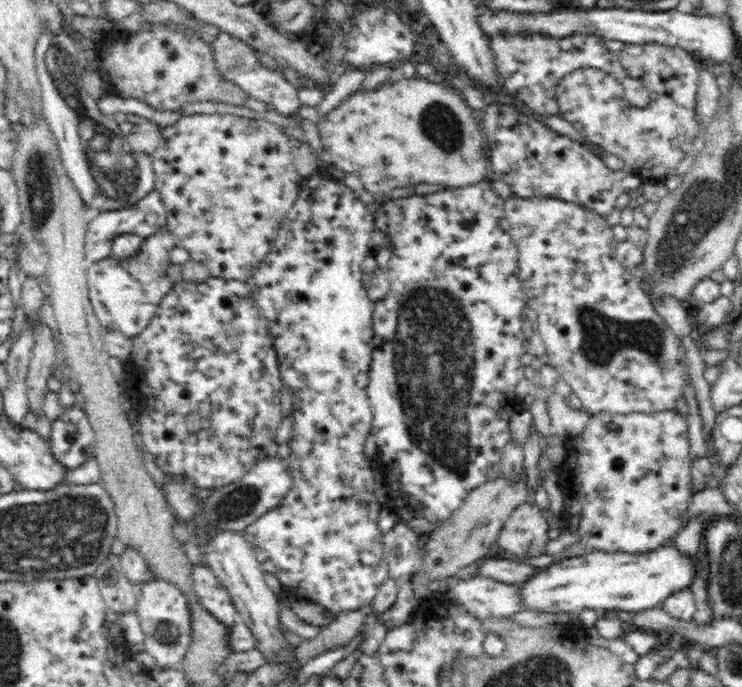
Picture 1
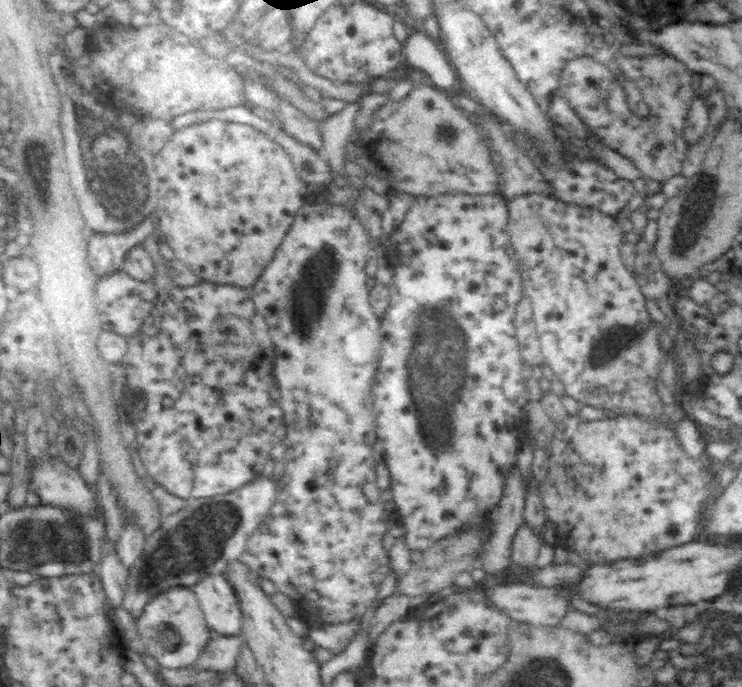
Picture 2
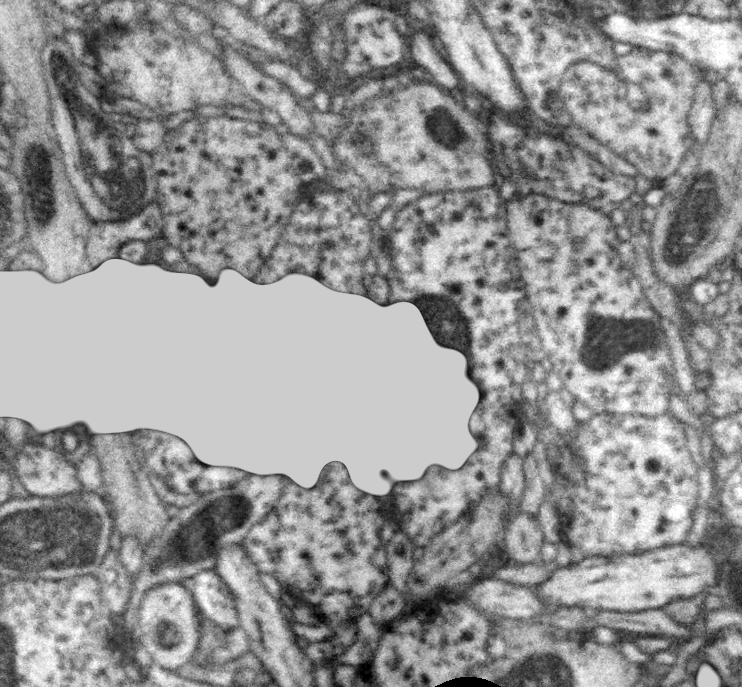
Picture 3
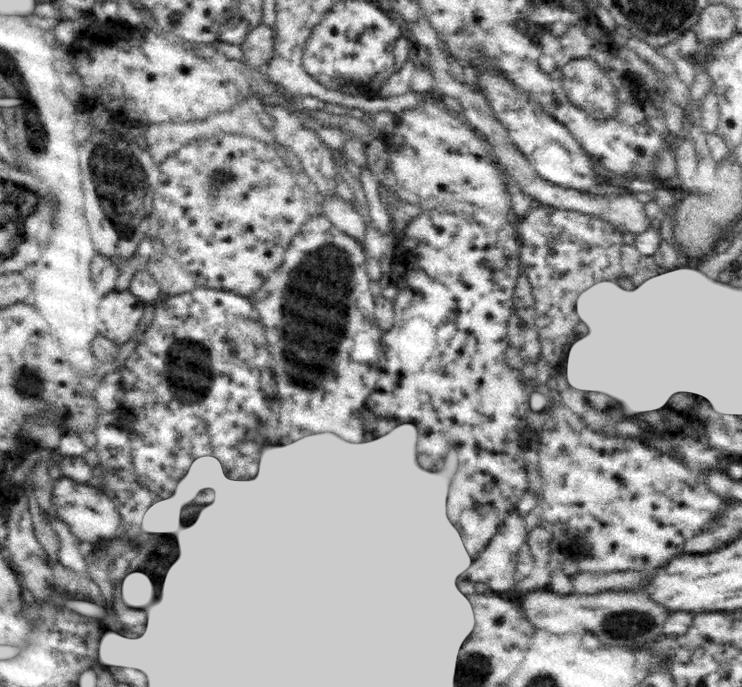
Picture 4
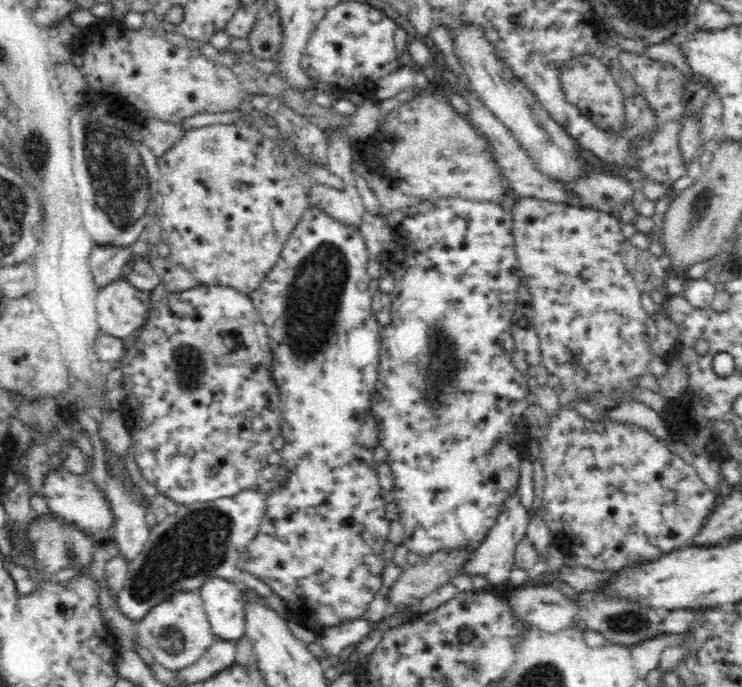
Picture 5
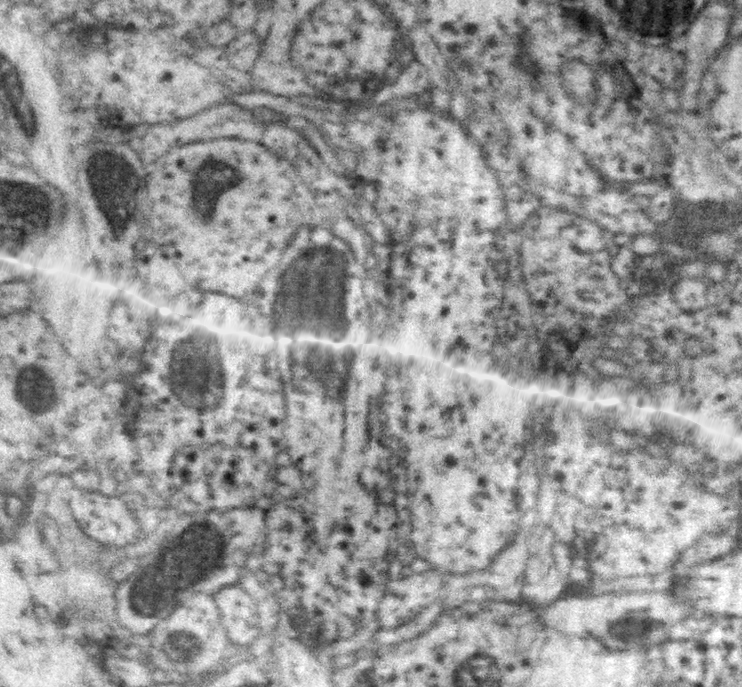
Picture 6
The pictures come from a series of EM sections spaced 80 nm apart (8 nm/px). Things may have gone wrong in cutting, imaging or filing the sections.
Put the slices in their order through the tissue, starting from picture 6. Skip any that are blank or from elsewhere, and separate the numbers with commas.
6, 4, 5, 2, 3, 1

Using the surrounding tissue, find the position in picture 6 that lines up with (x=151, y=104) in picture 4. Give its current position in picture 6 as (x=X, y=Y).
(x=143, y=102)

